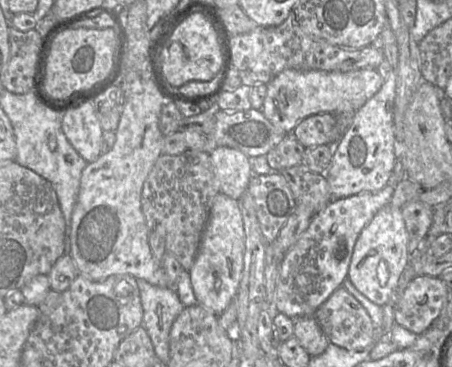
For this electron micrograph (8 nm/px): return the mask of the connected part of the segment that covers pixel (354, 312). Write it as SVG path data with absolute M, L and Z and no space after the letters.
M344 286L338 287L327 299L324 301L320 307L316 310L314 314L316 320L318 321L320 327L322 328L324 334L326 335L329 342L347 350L357 350L364 349L370 345L375 345L375 343L380 339L388 339L381 337L381 333L377 332L372 326L371 318L362 306L362 304L349 293Z

